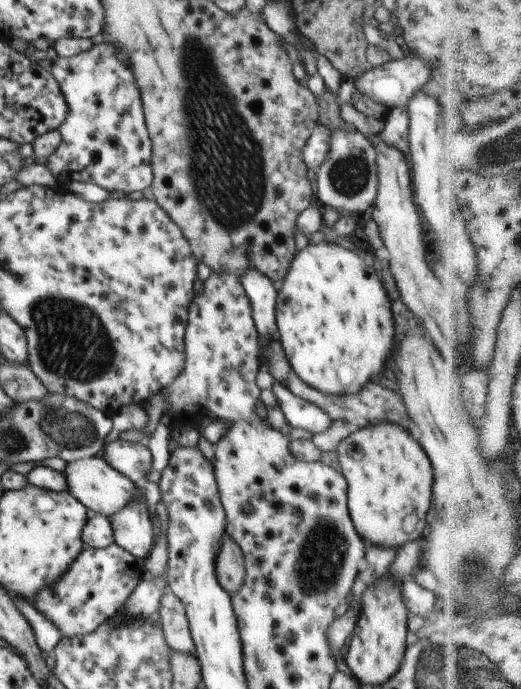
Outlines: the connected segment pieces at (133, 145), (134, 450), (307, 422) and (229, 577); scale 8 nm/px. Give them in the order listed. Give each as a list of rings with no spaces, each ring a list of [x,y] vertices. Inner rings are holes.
[[[100,43],[69,59],[54,57],[52,73],[64,100],[68,105],[68,116],[58,126],[62,142],[48,156],[46,168],[63,186],[71,181],[96,184],[106,192],[124,192],[125,195],[151,186],[153,181],[152,142],[145,124],[145,114],[140,91],[136,86],[130,66],[122,60],[120,52],[110,44]]]
[[[120,438],[107,441],[103,447],[103,459],[120,474],[130,478],[141,490],[146,484],[146,474],[152,470],[152,453],[146,441],[136,443]]]
[[[274,382],[271,389],[291,427],[304,428],[315,435],[332,426],[333,420],[324,410],[304,398],[292,394],[284,384]]]
[[[228,533],[224,534],[224,538],[220,542],[220,550],[218,550],[214,568],[216,568],[216,576],[220,586],[230,596],[236,594],[240,590],[240,586],[244,584],[246,566],[244,566],[241,548]]]

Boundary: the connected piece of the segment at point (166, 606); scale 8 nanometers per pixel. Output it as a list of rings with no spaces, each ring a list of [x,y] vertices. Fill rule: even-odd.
[[[170,590],[160,599],[156,612],[162,620],[164,640],[172,652],[184,652],[196,657],[196,646],[190,634],[189,622],[183,602]]]

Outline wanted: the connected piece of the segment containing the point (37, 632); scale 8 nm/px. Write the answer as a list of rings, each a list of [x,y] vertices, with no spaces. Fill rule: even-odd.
[[[11,596],[11,599],[16,604],[16,608],[26,617],[38,646],[45,654],[51,655],[62,640],[62,632],[48,618],[44,618],[44,614],[40,614],[32,602],[24,600],[20,596]]]

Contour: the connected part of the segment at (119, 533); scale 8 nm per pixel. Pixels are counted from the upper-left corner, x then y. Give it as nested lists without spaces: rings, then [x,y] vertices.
[[[138,496],[138,500],[134,498],[122,510],[108,517],[113,528],[114,543],[140,560],[150,555],[155,544],[151,511],[149,504],[144,504],[144,500]]]

